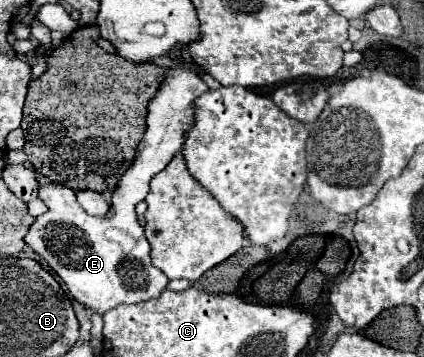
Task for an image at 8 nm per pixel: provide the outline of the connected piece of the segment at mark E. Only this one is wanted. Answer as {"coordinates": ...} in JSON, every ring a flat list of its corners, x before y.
{"coordinates":[[189,68,167,70,165,80,147,106,147,132,137,148,135,162,119,180,113,194,111,212,105,216,87,214,71,188,45,180,43,176,39,178,39,198,45,202,49,212,35,218,23,240,67,284,71,296,89,310,105,314,105,310,115,308,117,304,151,300,165,290,169,280,151,264,151,248,141,224,137,222,135,206,147,196,151,178,161,172,183,148,185,134,193,126,195,100,207,90,207,84]]}

